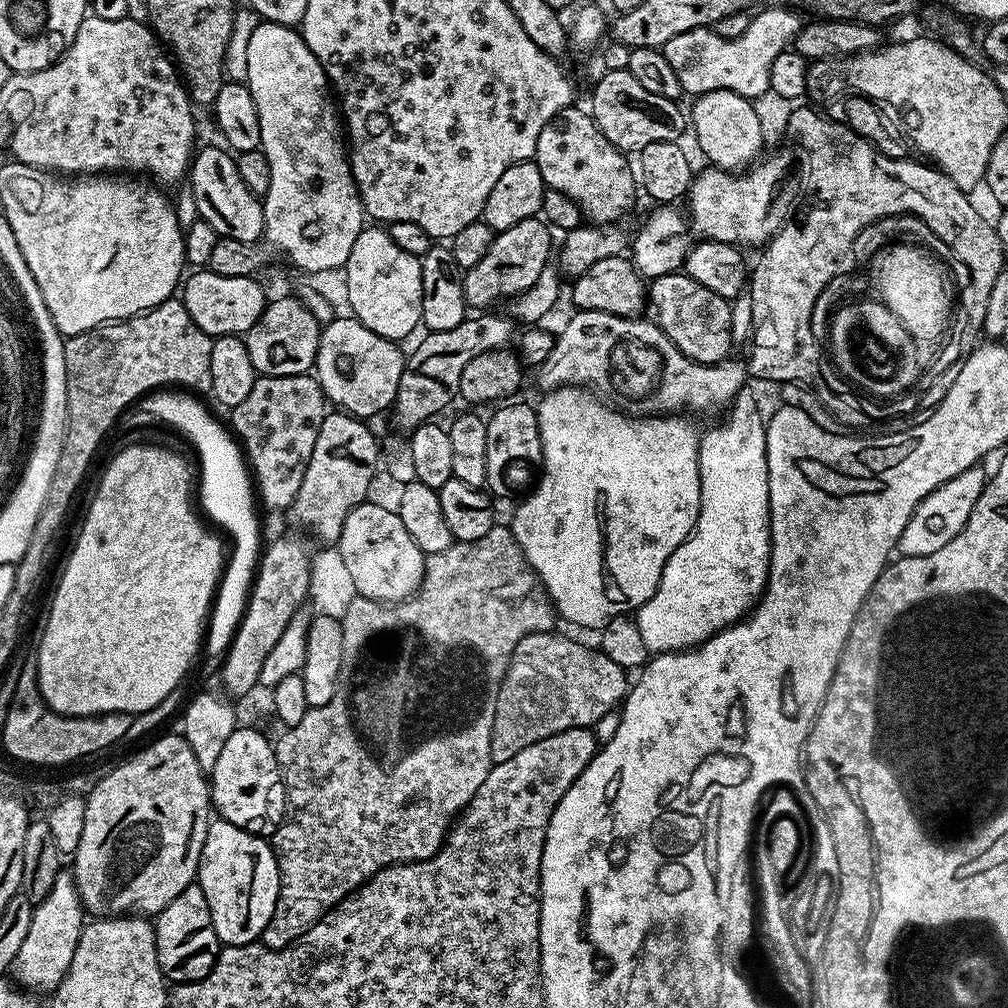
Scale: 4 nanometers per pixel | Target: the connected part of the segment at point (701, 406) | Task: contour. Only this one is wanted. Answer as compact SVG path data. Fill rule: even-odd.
M598 310L577 311L568 325L555 337L550 358L535 369L536 384L540 390L553 388L587 388L599 396L605 404L612 405L626 416L671 416L692 414L688 412L720 412L731 405L746 379L746 368L735 358L720 364L699 364L684 356L670 338L651 319L635 316L615 316Z

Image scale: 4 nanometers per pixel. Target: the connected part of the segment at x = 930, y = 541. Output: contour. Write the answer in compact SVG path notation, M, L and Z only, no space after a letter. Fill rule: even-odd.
M977 466L962 470L962 474L950 478L950 482L942 482L942 486L938 486L930 494L926 494L922 502L918 502L910 522L906 522L906 530L902 530L900 535L900 556L934 554L934 550L942 550L942 546L946 546L946 542L950 542L950 538L954 538L954 534L958 534L962 526L966 526L970 510L974 510L974 502L978 502L978 494L982 494L984 489L986 472L982 469L983 467Z

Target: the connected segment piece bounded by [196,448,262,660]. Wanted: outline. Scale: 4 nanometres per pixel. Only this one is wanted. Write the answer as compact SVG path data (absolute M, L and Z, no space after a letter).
M240 448L236 452L204 452L204 456L196 456L198 461L198 504L208 514L209 521L214 520L232 536L234 548L230 550L228 563L222 572L222 579L210 610L205 653L212 658L221 659L236 635L236 628L244 616L248 594L259 565L262 552L260 544L260 524L258 522L258 502L254 480L249 465Z

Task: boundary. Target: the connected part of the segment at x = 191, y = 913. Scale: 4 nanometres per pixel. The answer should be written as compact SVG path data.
M193 882L169 900L172 901L154 920L158 962L165 980L172 984L189 984L206 978L206 974L214 970L222 945L214 930L214 922L210 922L210 906L206 906L206 894L202 894L199 883Z

